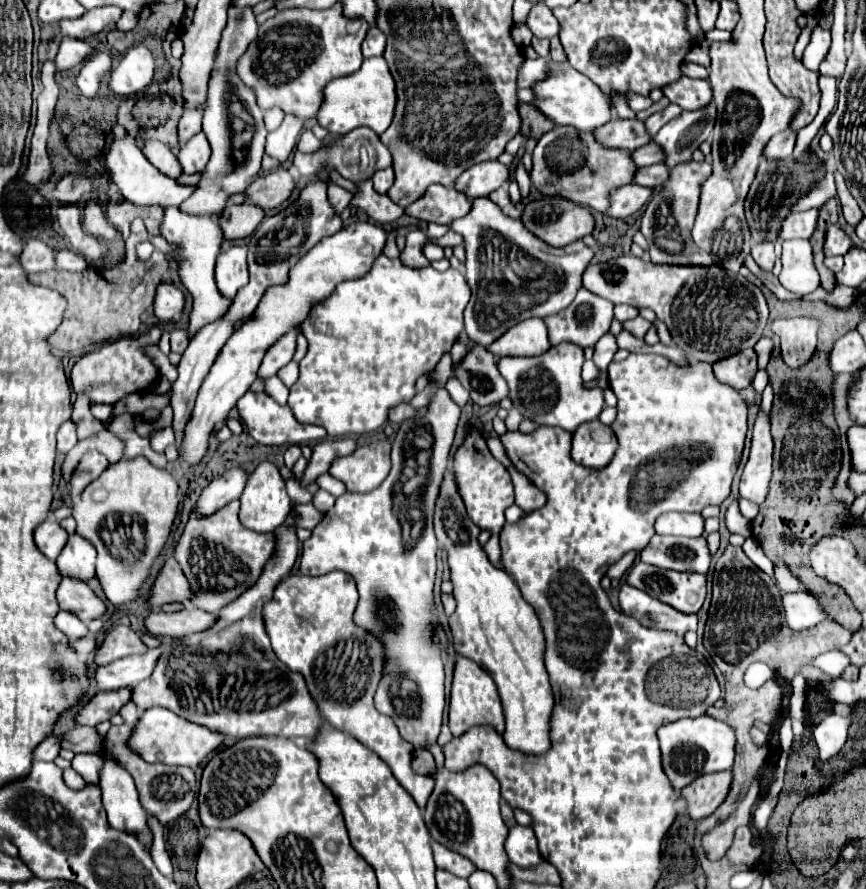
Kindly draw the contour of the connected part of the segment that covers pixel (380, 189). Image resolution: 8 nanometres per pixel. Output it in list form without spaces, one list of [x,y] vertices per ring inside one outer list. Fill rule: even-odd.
[[[392,168],[378,170],[378,172],[374,174],[372,182],[374,182],[374,190],[376,190],[378,194],[386,194],[386,192],[390,190],[392,182],[394,182],[394,170],[392,170]]]

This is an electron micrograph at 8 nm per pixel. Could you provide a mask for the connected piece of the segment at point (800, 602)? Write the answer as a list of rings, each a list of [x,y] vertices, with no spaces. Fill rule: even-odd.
[[[786,594],[784,596],[784,612],[786,622],[794,630],[806,630],[810,626],[820,624],[822,620],[828,620],[826,610],[822,608],[820,600],[814,594]]]

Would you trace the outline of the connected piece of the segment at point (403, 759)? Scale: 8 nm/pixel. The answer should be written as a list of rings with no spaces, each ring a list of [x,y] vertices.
[[[328,572],[324,576],[290,574],[276,586],[272,602],[264,606],[266,630],[276,656],[294,672],[306,678],[312,698],[318,702],[322,716],[336,728],[372,752],[376,752],[392,770],[394,778],[424,810],[434,788],[432,776],[416,776],[410,770],[412,744],[402,740],[392,718],[374,708],[374,692],[386,664],[386,650],[378,636],[354,626],[354,610],[358,604],[356,582],[350,574]]]

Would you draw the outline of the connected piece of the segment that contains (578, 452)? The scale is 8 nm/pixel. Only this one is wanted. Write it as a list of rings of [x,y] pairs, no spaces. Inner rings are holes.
[[[592,420],[576,428],[570,456],[580,466],[600,470],[602,466],[608,466],[608,462],[612,462],[616,448],[618,440],[612,428],[602,424],[600,420]]]

